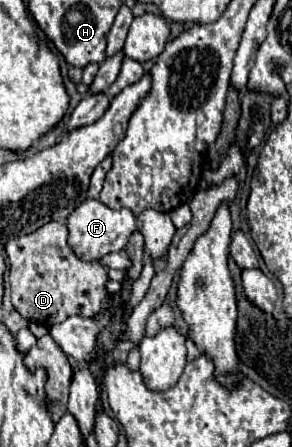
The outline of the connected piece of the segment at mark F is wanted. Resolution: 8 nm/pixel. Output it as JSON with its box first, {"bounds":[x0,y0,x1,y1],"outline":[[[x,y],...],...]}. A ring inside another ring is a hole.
{"bounds":[68,198,138,260],"outline":[[[86,198],[70,216],[68,216],[68,242],[72,250],[84,260],[100,260],[110,252],[118,252],[126,246],[130,234],[138,230],[136,216],[128,208],[110,210],[106,204],[94,198]]]}

